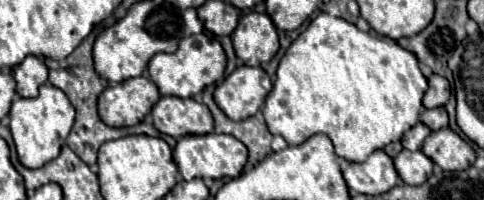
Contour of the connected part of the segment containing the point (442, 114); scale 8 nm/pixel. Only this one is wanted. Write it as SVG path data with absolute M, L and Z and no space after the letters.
M432 108L432 110L424 110L420 120L430 128L430 130L440 130L448 126L448 114L444 108Z

